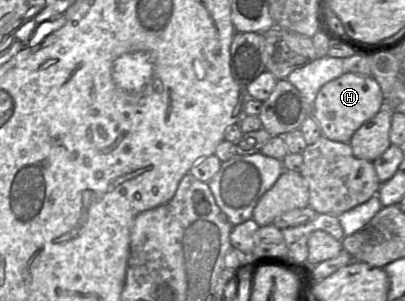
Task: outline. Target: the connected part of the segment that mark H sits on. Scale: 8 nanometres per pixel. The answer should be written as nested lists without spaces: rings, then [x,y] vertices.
[[[346,72],[321,87],[313,105],[312,116],[318,122],[324,137],[335,142],[349,143],[353,134],[383,107],[384,95],[372,76]]]

